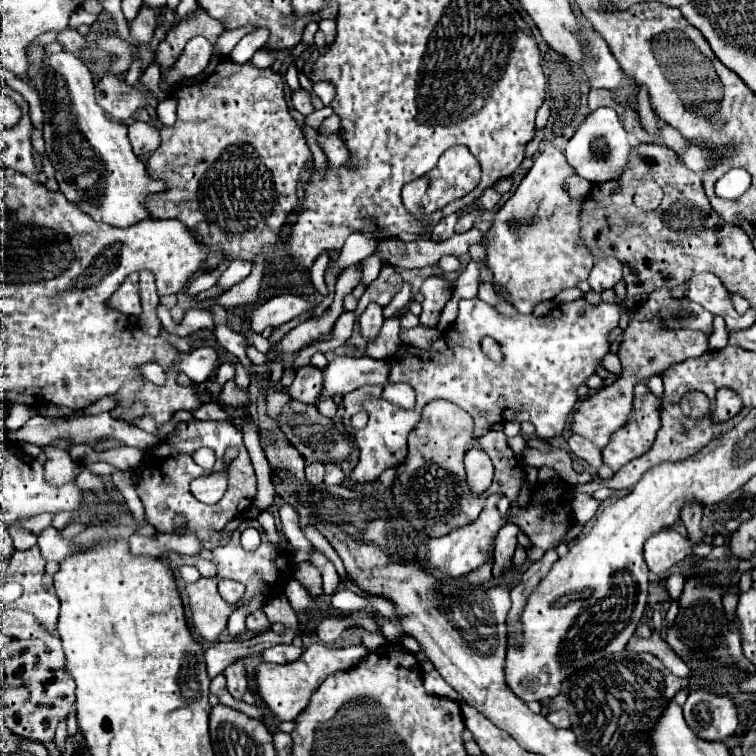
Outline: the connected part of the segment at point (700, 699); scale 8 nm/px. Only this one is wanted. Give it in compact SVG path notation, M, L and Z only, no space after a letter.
M704 687L694 689L688 695L684 703L684 719L706 741L726 741L730 735L734 735L738 727L738 713L734 701L728 695L718 695L716 691L708 691Z

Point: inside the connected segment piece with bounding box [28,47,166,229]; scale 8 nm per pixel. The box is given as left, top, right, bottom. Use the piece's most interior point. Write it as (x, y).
(95, 166)

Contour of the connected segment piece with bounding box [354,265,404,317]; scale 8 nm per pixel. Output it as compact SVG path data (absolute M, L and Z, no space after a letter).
M384 265L380 275L378 275L378 279L374 279L368 285L366 293L360 297L360 303L358 303L358 309L354 311L354 315L358 317L360 311L364 311L366 305L372 303L372 301L376 301L378 305L388 305L392 301L392 297L400 291L402 283L404 283L404 279L400 277L400 273L396 273L394 267Z

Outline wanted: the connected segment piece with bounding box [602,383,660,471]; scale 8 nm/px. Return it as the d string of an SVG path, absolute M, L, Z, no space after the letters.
M638 383L634 387L632 415L630 415L626 427L614 431L614 435L610 437L608 445L602 449L602 461L604 461L604 465L608 465L612 471L618 471L628 461L644 455L652 447L658 429L660 429L660 399L646 387L646 383Z

